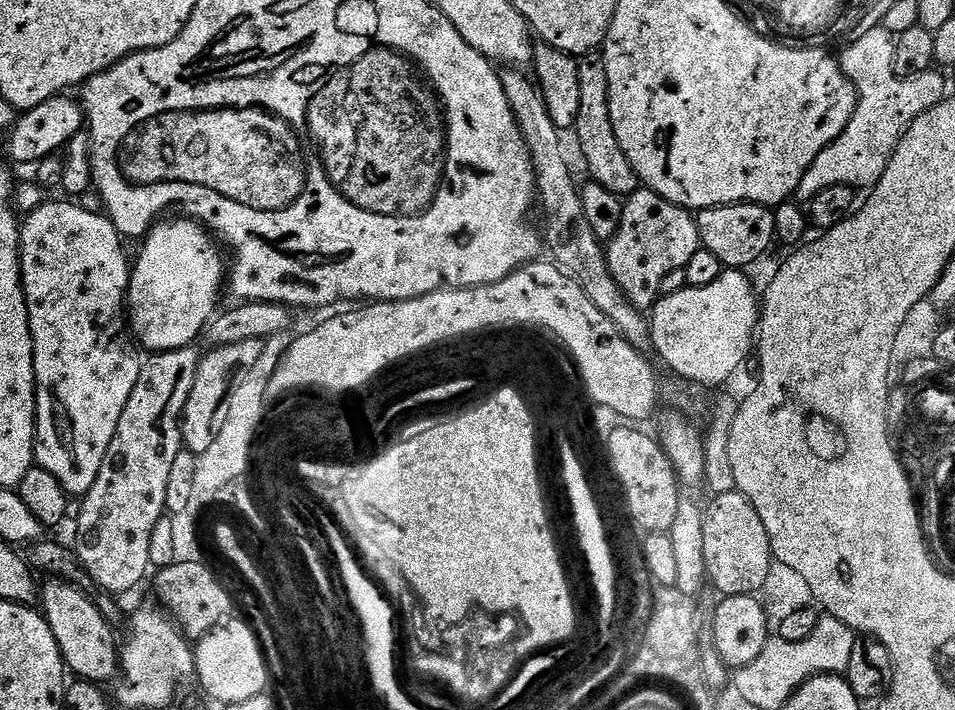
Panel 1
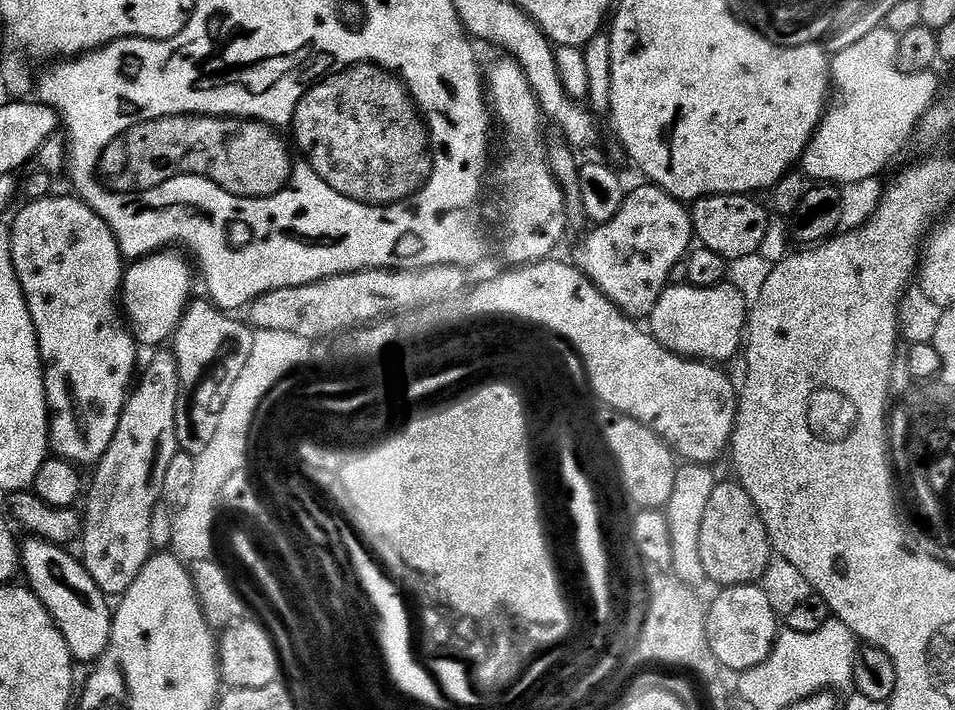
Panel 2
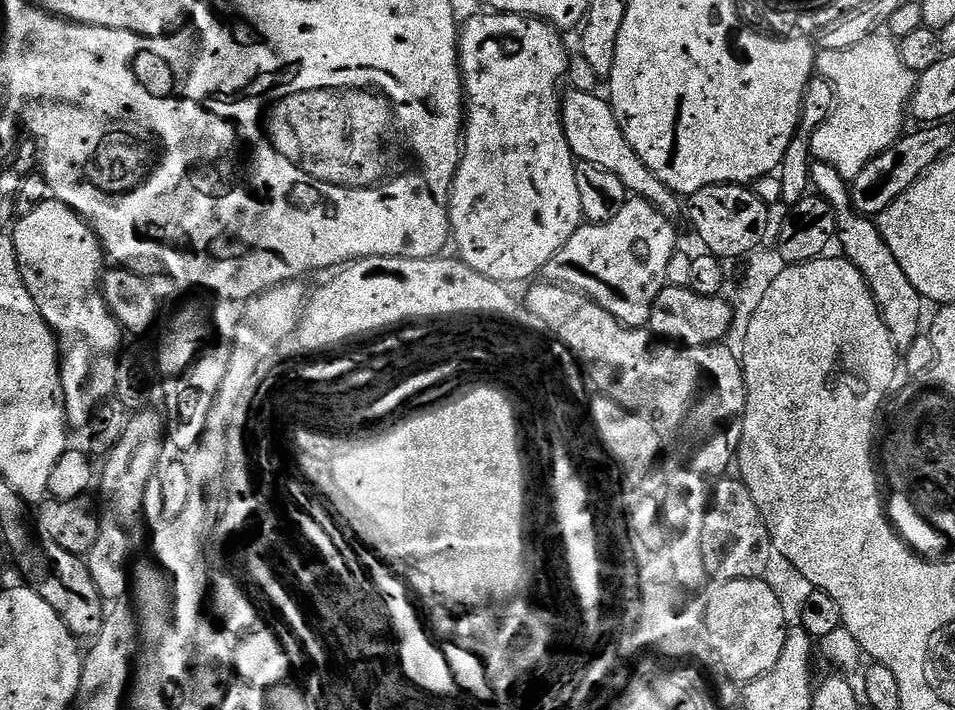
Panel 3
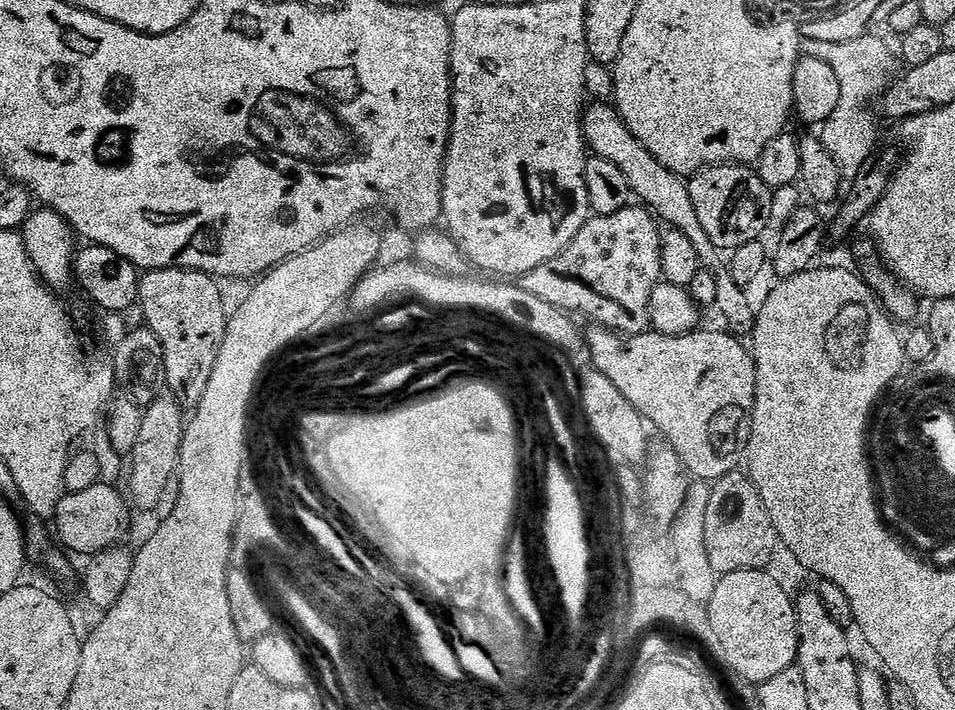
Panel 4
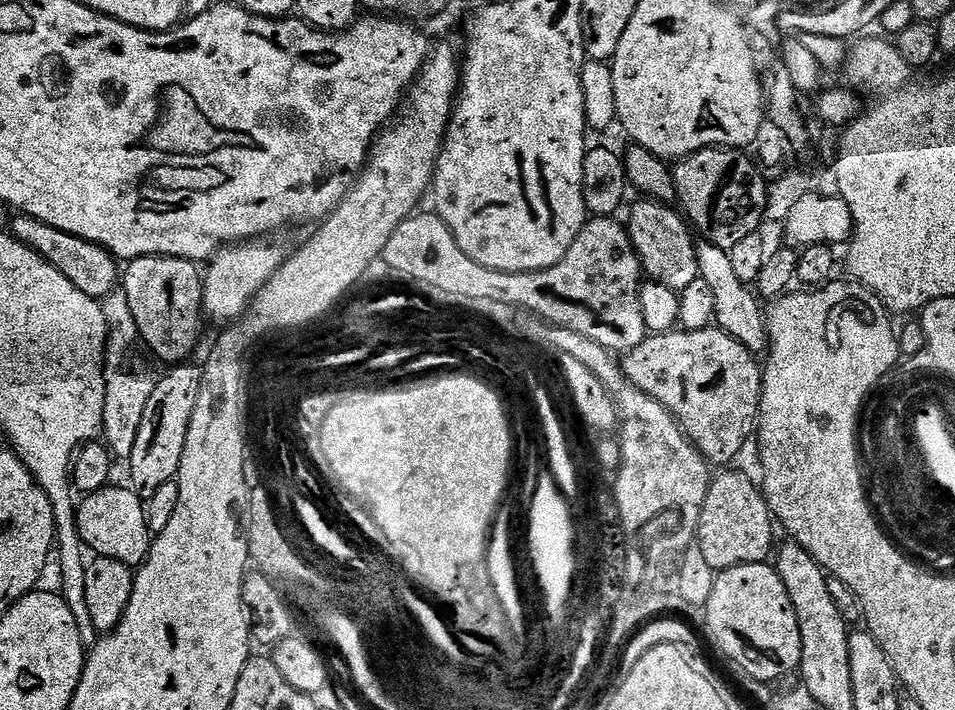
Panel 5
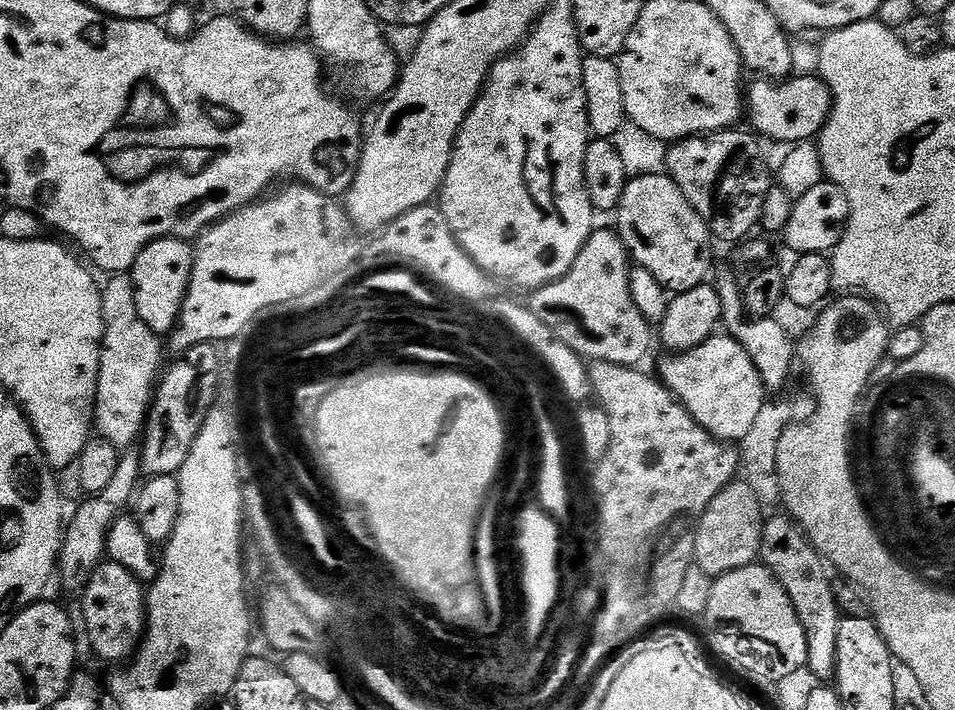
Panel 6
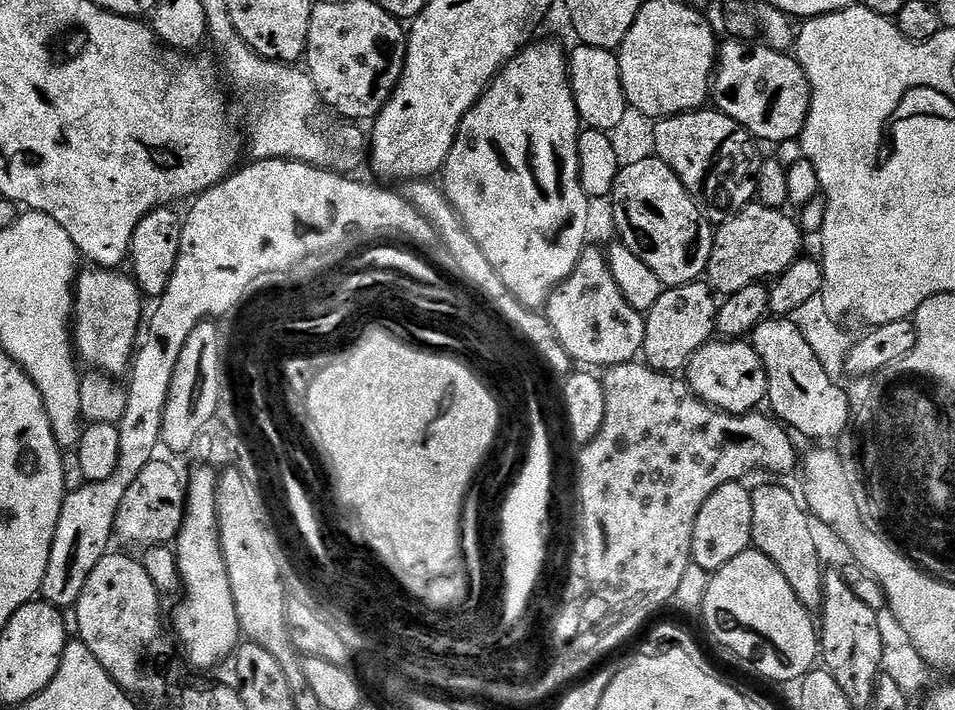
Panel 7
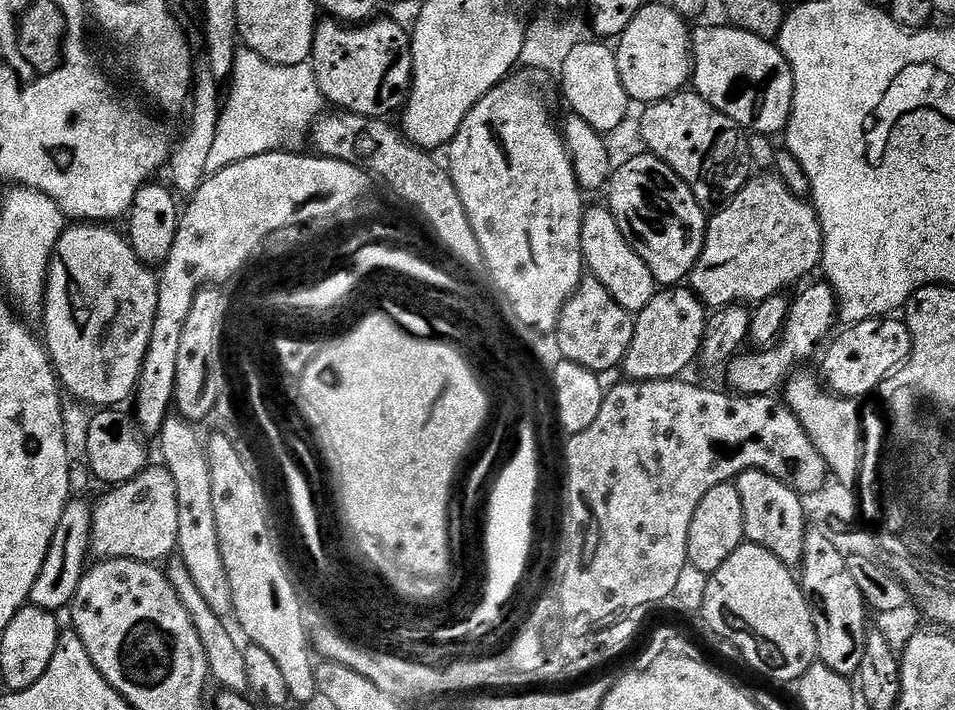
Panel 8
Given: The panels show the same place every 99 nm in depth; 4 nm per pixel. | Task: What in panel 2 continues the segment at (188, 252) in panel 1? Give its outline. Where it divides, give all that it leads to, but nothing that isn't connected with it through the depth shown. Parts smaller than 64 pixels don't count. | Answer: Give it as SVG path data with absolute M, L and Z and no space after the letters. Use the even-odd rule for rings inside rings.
M165 250L137 260L125 271L122 285L122 312L137 343L159 349L176 335L176 327L182 322L192 296L194 268L179 251Z

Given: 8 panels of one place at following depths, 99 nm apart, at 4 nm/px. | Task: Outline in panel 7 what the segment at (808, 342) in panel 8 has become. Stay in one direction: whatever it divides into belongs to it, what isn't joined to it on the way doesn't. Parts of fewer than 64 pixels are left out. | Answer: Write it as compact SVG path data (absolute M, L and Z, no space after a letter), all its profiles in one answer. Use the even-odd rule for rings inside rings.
M716 338L702 345L688 359L686 383L697 398L733 416L759 409L768 394L766 370L751 343L740 338Z

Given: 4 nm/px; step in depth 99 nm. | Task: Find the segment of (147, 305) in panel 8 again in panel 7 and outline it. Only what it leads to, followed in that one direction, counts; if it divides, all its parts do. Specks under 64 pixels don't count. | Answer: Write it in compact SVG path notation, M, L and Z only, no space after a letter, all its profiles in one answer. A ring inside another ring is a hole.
M99 266L81 271L76 278L73 299L73 344L81 365L104 375L120 378L132 367L144 322L143 293L123 271Z

